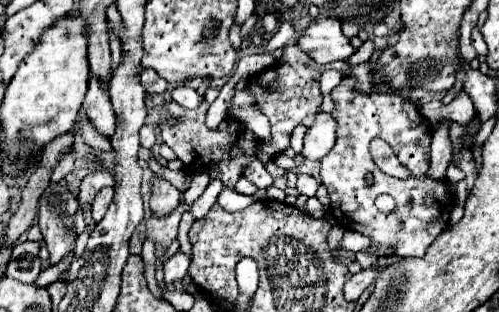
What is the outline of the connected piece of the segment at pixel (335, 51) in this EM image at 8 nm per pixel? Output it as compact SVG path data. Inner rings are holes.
M318 17L298 39L300 49L304 49L316 63L348 59L356 49L344 37L340 25L342 21L336 17Z

